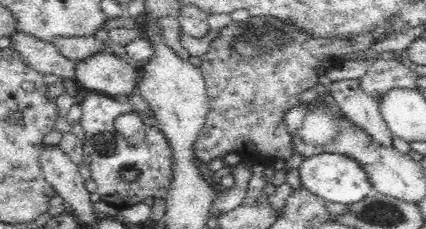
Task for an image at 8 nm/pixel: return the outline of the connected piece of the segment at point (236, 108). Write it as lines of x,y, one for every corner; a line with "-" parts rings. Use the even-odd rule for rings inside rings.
251,16
246,22
230,22
218,30
218,35
210,42
207,53
200,56
200,72
205,80
209,114
195,141
195,158
209,162
226,153
240,153
250,164
262,164
278,160
289,160
295,153
291,135
287,132
285,113
301,102
299,95
314,85
325,83
322,74
328,67
323,63
335,63
343,55
363,53
381,38
365,32
352,38
315,38
301,33
301,28
271,16

